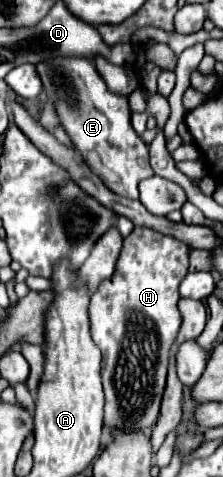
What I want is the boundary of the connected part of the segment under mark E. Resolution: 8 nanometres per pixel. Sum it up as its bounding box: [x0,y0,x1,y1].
[38,58,154,200]

